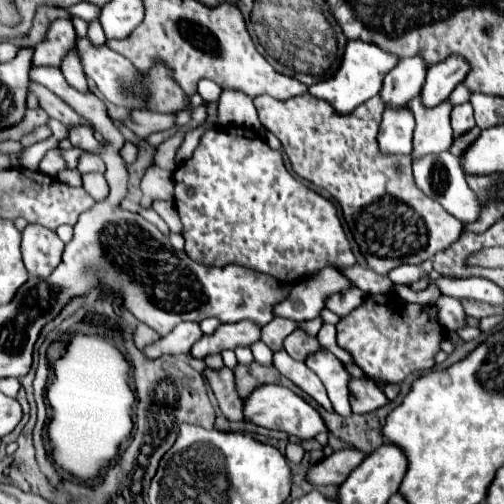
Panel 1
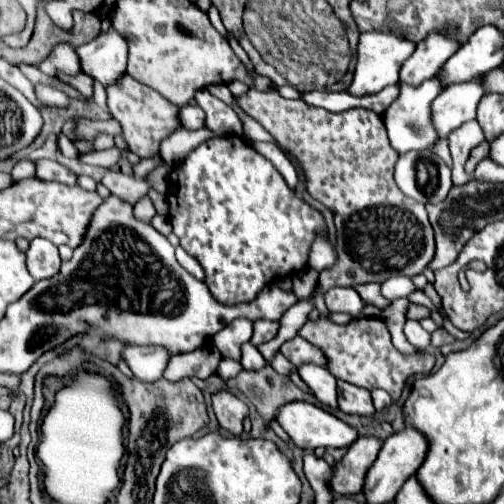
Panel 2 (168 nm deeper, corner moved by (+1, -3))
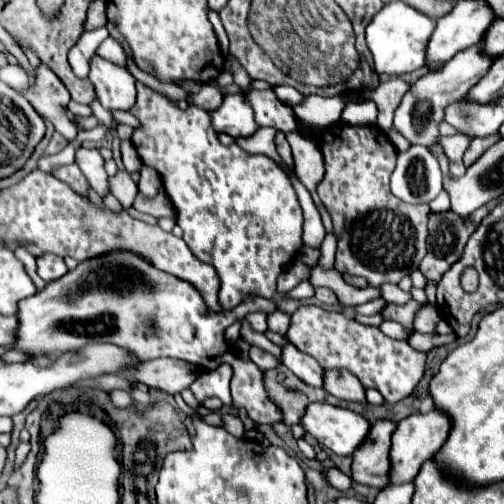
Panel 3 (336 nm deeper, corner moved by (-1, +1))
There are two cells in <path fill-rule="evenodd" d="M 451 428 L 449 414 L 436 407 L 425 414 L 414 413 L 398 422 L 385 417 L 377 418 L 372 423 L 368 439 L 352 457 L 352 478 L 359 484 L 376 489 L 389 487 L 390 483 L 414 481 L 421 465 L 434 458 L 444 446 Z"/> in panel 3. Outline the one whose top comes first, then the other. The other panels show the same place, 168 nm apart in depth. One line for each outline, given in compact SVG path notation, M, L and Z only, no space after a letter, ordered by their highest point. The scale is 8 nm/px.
M436 407L425 414L422 412L414 413L398 421L397 428L392 434L392 448L390 451L392 459L391 483L405 484L414 481L421 465L434 458L444 446L451 428L452 420L450 420L449 414Z
M385 417L377 418L368 439L352 457L352 478L365 486L376 489L389 487L392 477L392 434L397 422Z

